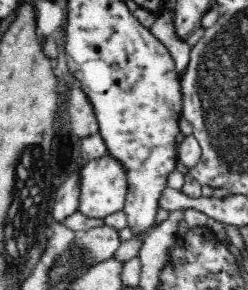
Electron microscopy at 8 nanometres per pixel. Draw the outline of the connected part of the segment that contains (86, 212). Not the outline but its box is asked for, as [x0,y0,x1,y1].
[77,156,127,219]

